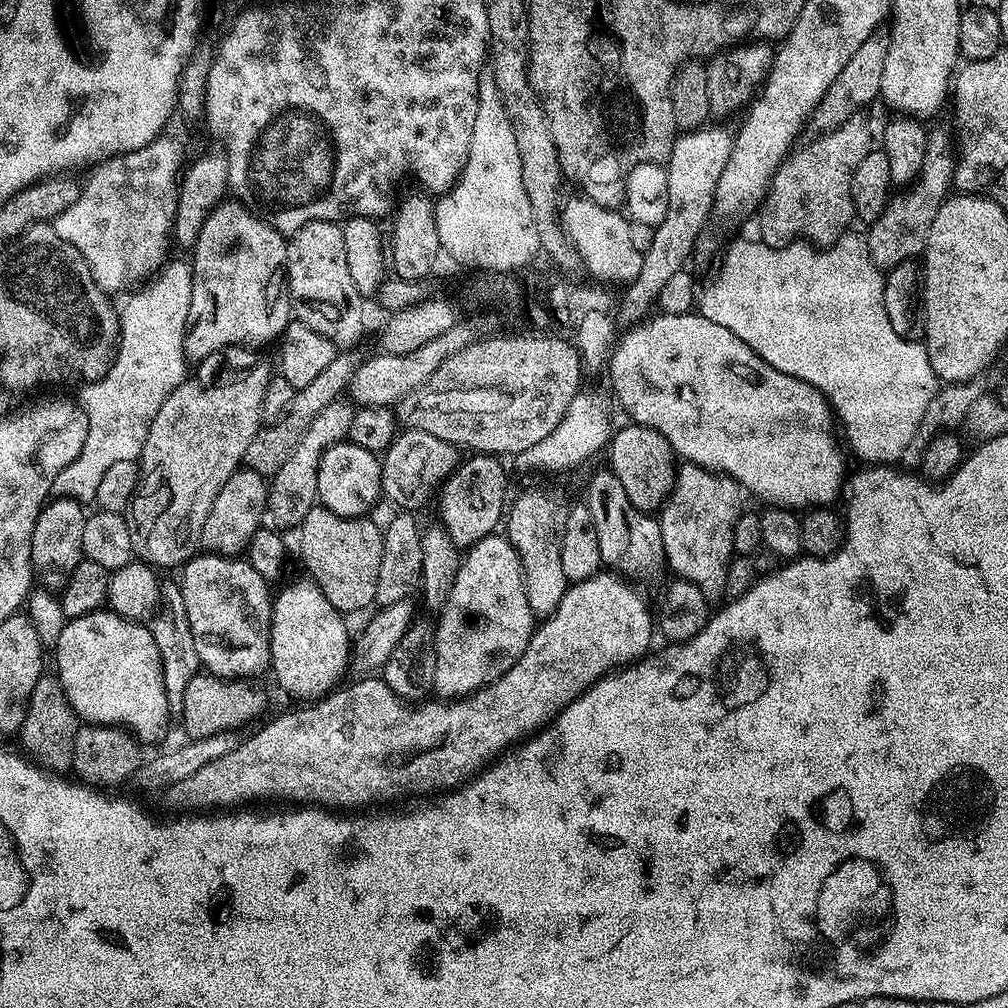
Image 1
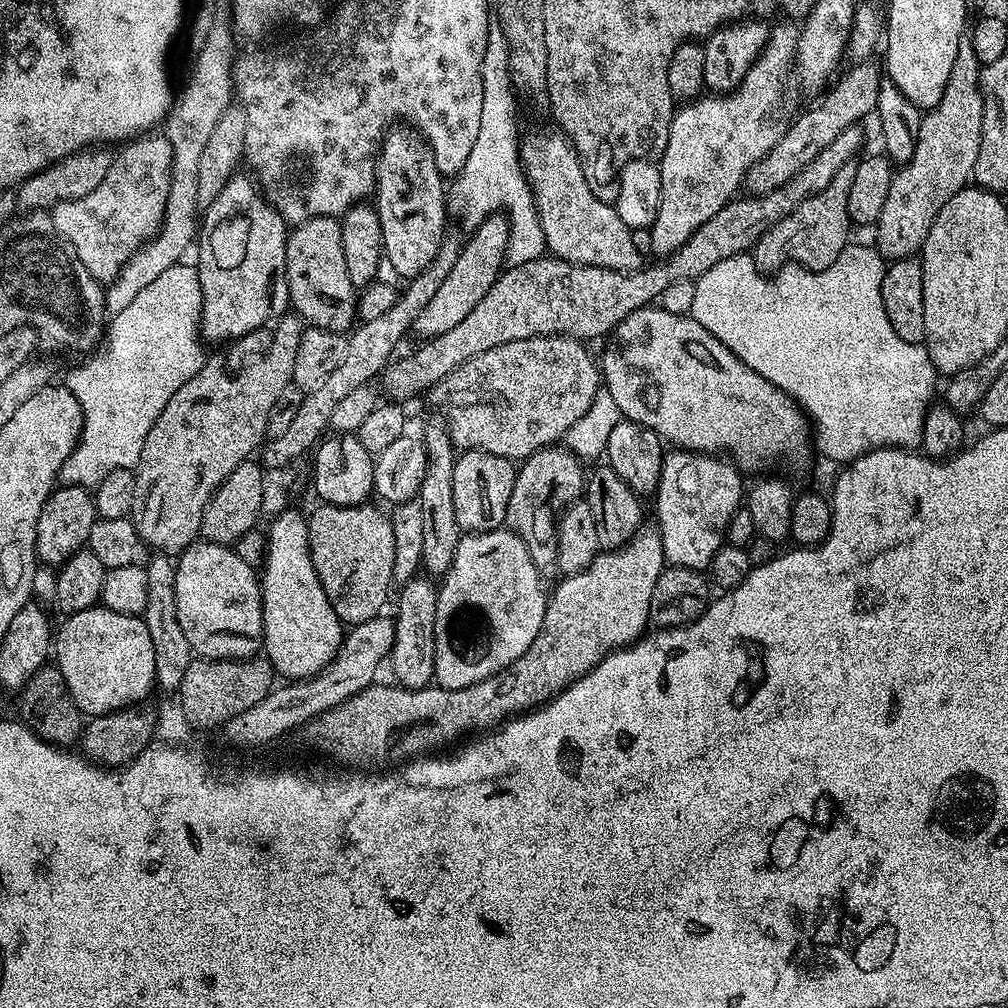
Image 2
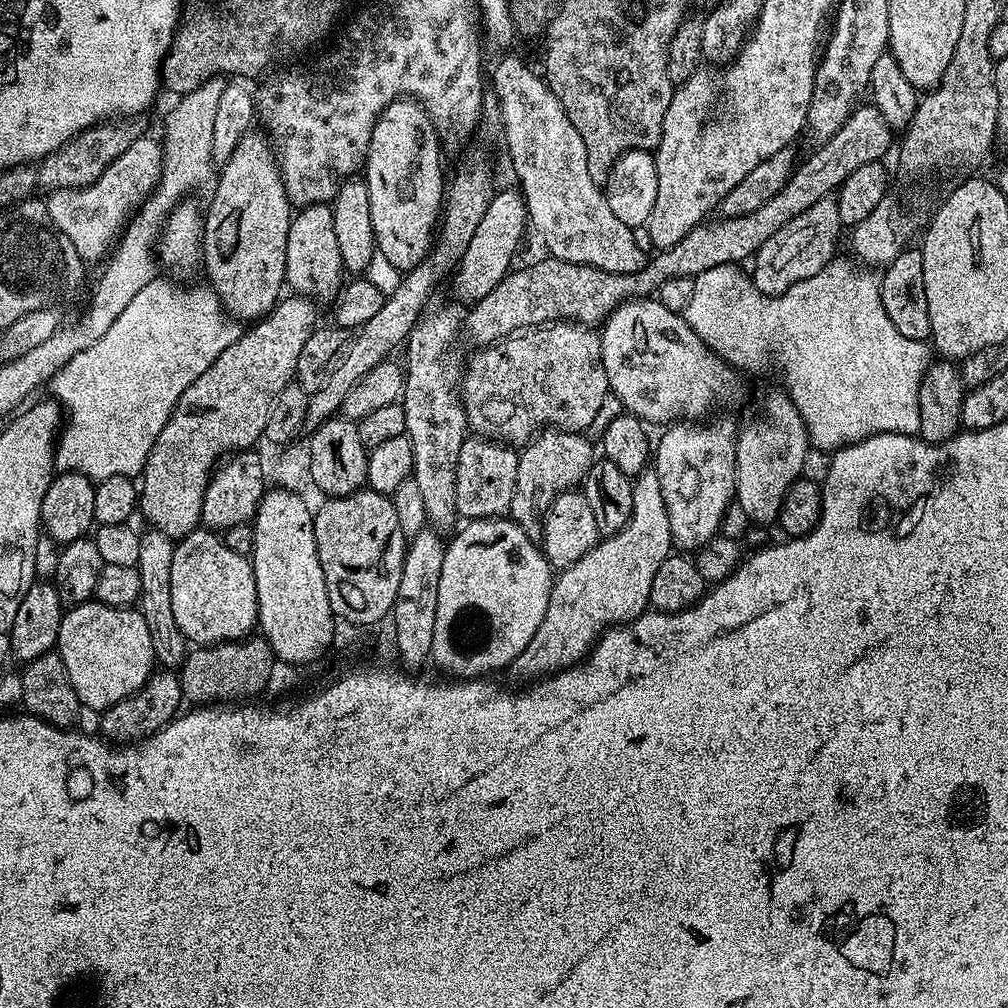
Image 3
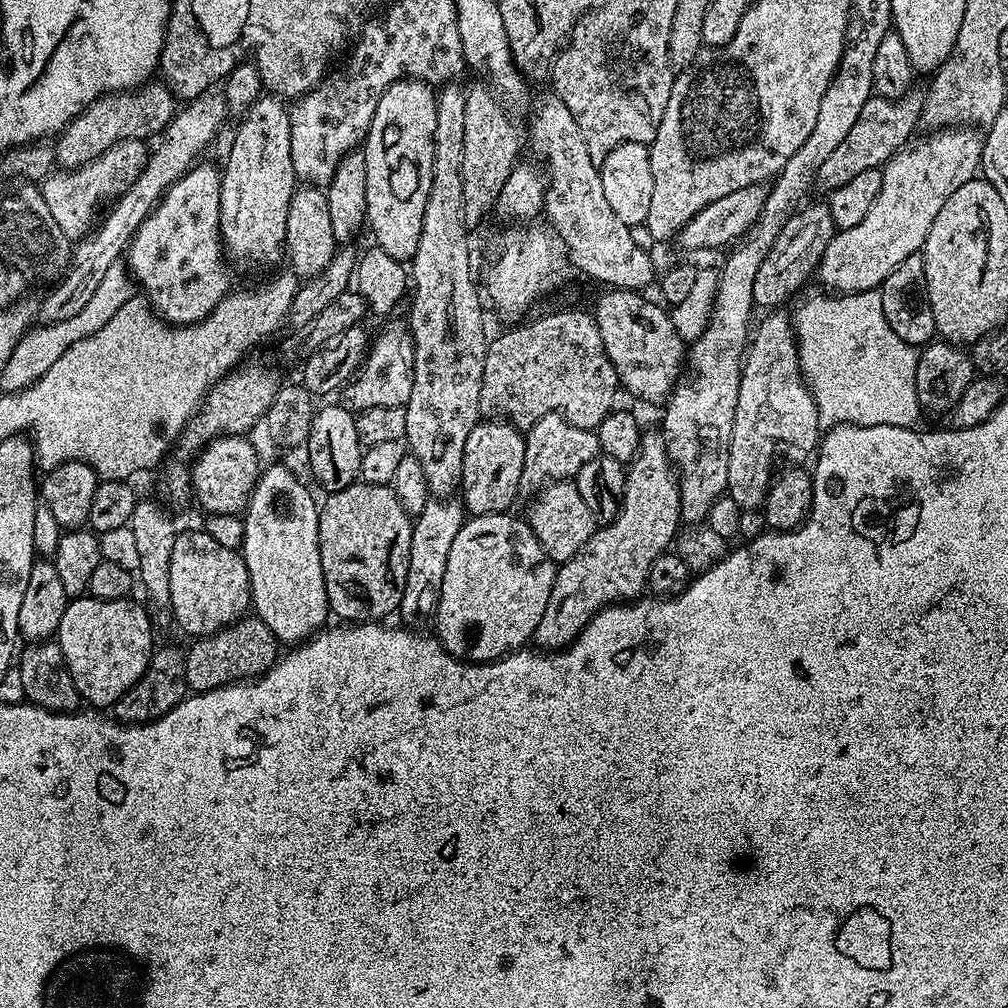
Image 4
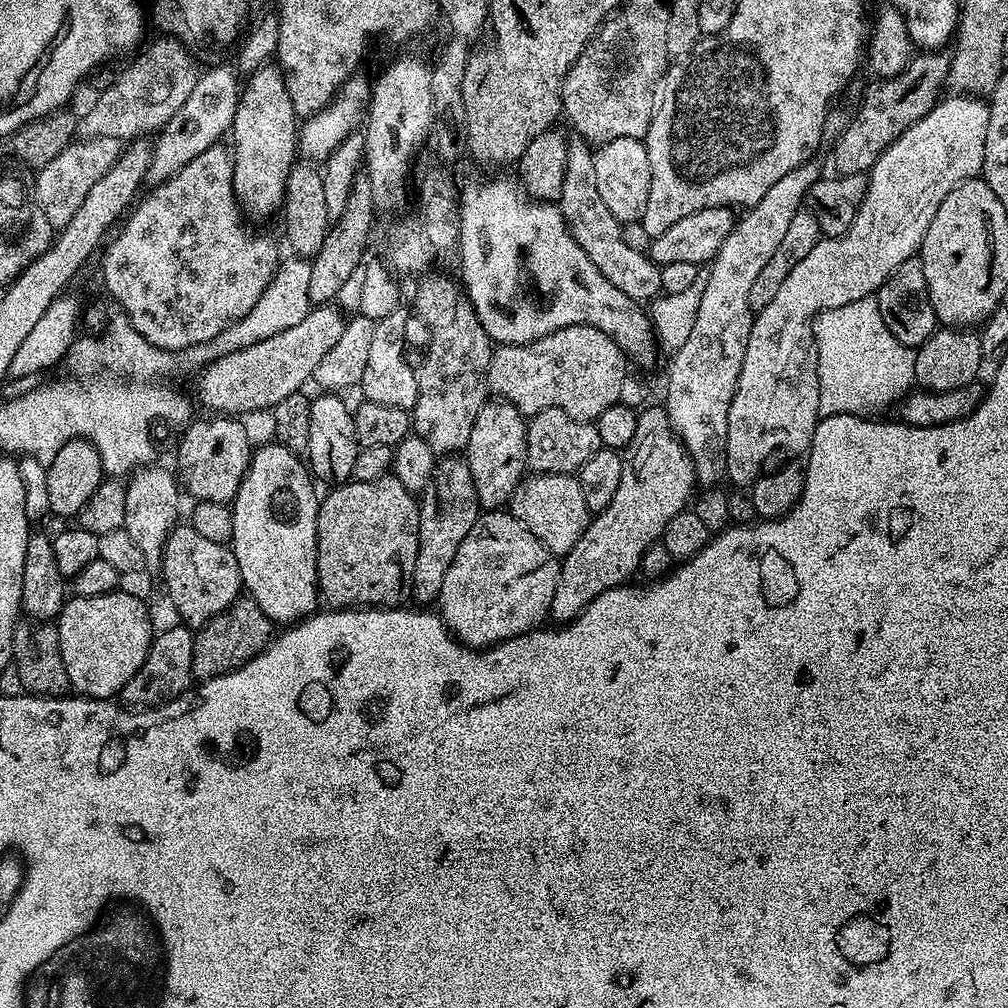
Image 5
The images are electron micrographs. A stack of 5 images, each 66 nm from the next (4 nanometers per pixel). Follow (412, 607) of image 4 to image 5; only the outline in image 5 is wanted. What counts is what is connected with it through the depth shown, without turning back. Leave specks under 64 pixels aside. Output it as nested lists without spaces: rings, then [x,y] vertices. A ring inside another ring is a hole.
[[[451,456],[439,459],[432,480],[419,497],[418,558],[414,558],[411,599],[420,606],[432,606],[440,599],[446,570],[462,546],[462,538],[470,534],[470,526],[482,514],[480,499],[474,490],[469,468],[463,459]]]

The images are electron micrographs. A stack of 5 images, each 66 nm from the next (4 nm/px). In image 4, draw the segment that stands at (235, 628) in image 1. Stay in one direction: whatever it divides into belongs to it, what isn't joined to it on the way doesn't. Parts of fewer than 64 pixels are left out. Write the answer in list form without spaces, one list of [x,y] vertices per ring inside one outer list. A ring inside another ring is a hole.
[[[181,531],[174,542],[174,550],[170,550],[170,602],[170,616],[174,624],[176,620],[177,626],[182,631],[189,632],[189,637],[192,638],[209,636],[241,619],[249,611],[252,602],[250,578],[243,555],[235,548],[214,542],[214,538],[210,538],[206,531]]]

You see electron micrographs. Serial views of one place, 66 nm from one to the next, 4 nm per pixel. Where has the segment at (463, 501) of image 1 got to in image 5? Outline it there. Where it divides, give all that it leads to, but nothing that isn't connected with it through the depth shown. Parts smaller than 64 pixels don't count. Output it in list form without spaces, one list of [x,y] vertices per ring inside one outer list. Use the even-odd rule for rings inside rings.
[[[499,398],[489,399],[480,407],[467,440],[464,461],[480,499],[481,509],[500,510],[511,501],[514,490],[526,475],[527,445],[526,420],[516,407]]]

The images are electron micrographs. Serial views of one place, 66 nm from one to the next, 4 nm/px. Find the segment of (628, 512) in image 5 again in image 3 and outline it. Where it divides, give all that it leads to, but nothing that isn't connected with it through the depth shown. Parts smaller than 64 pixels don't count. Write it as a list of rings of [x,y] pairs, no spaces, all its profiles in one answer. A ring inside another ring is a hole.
[[[654,470],[639,472],[632,480],[633,506],[630,518],[622,530],[612,536],[603,537],[578,562],[563,569],[553,579],[550,590],[550,602],[546,606],[546,618],[542,618],[542,626],[530,638],[530,646],[518,654],[518,658],[510,665],[511,671],[528,678],[543,678],[553,672],[561,672],[564,668],[579,665],[592,651],[596,641],[617,624],[626,624],[637,620],[643,612],[649,611],[650,585],[654,582],[654,573],[667,556],[673,555],[674,545],[670,534],[670,514],[666,514],[666,502],[662,498],[662,486],[658,482],[658,474]]]

